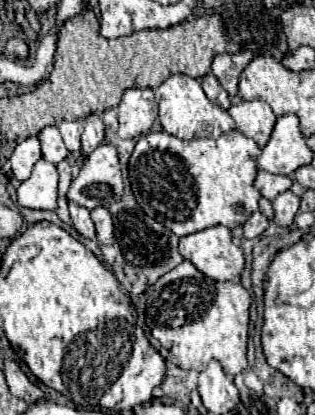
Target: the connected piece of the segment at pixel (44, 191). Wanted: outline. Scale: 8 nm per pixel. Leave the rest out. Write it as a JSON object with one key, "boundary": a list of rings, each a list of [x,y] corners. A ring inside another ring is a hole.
{"boundary":[[[39,159],[33,173],[17,189],[17,201],[27,209],[57,209],[57,167]]]}

